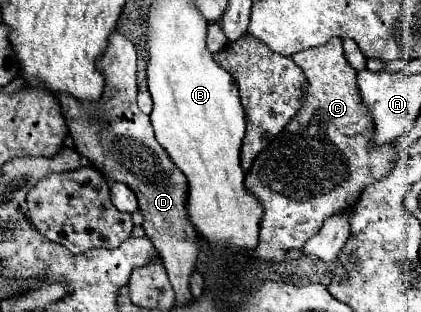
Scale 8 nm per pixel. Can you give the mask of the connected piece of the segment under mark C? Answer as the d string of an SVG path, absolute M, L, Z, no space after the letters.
M334 37L320 47L304 49L300 53L294 53L292 59L304 69L310 83L306 103L300 107L298 115L286 125L284 133L280 133L264 151L258 153L252 169L246 175L248 191L252 191L264 205L264 215L260 221L260 241L250 257L266 261L284 261L284 253L288 249L302 249L304 243L322 229L326 217L340 213L348 205L354 205L362 189L390 173L392 165L396 163L392 143L380 145L380 149L372 145L372 117L368 117L368 109L364 109L364 103L360 101L356 69L352 69L352 65L348 65L344 57L342 39Z

